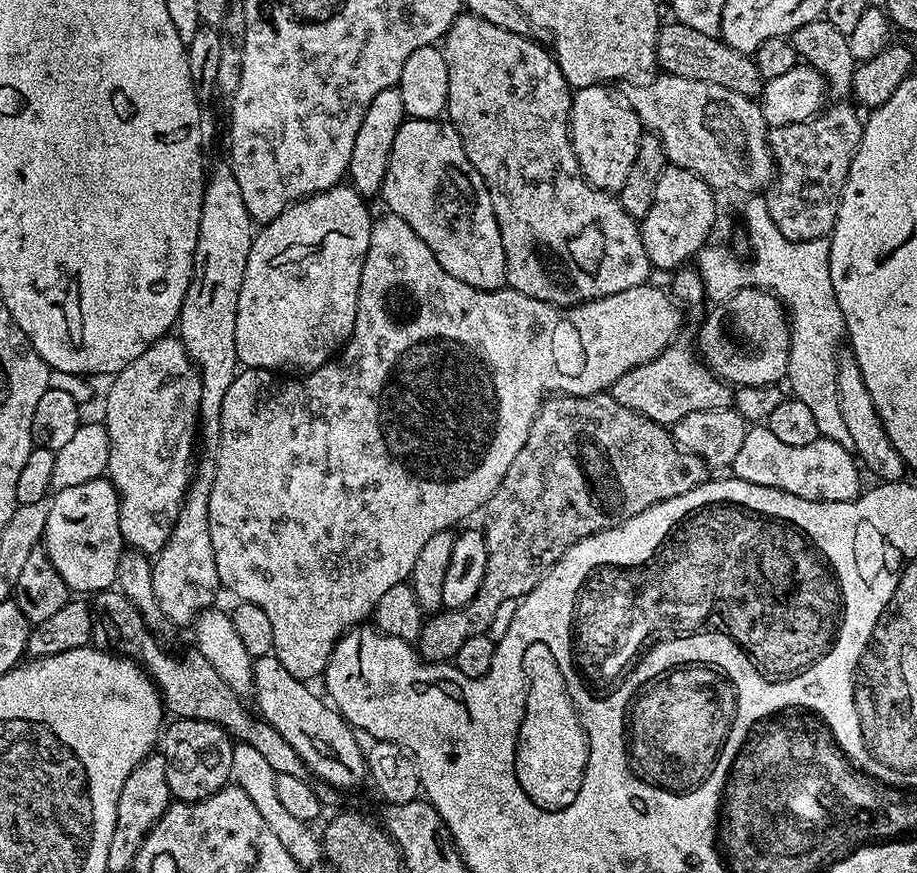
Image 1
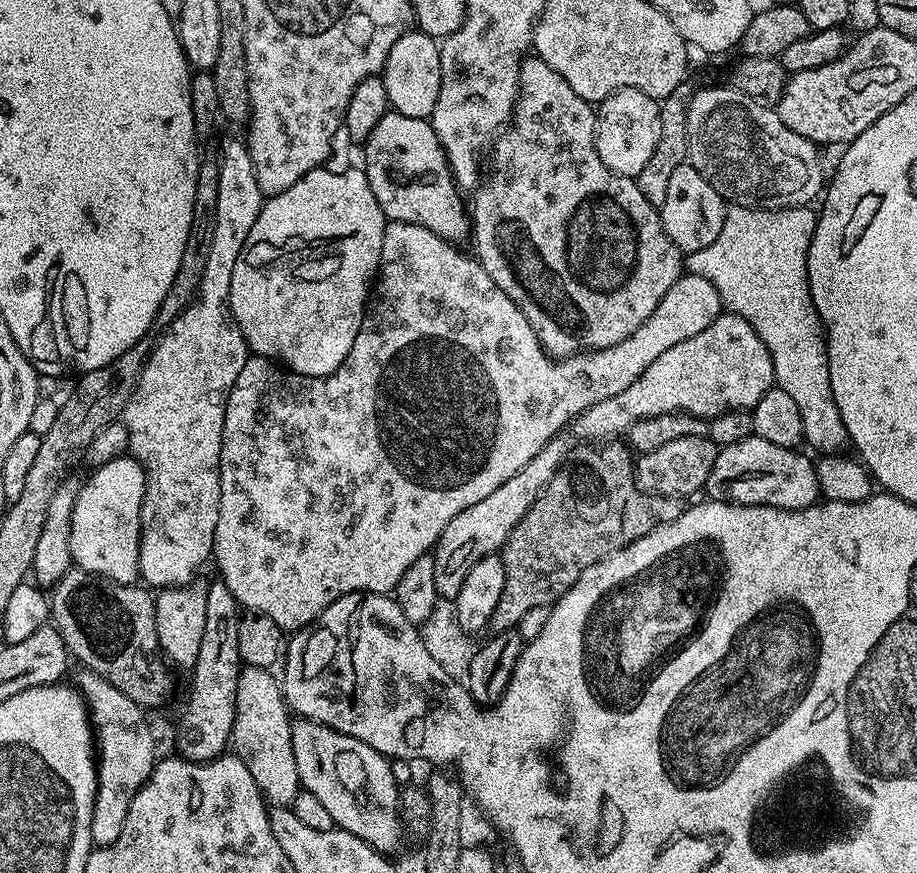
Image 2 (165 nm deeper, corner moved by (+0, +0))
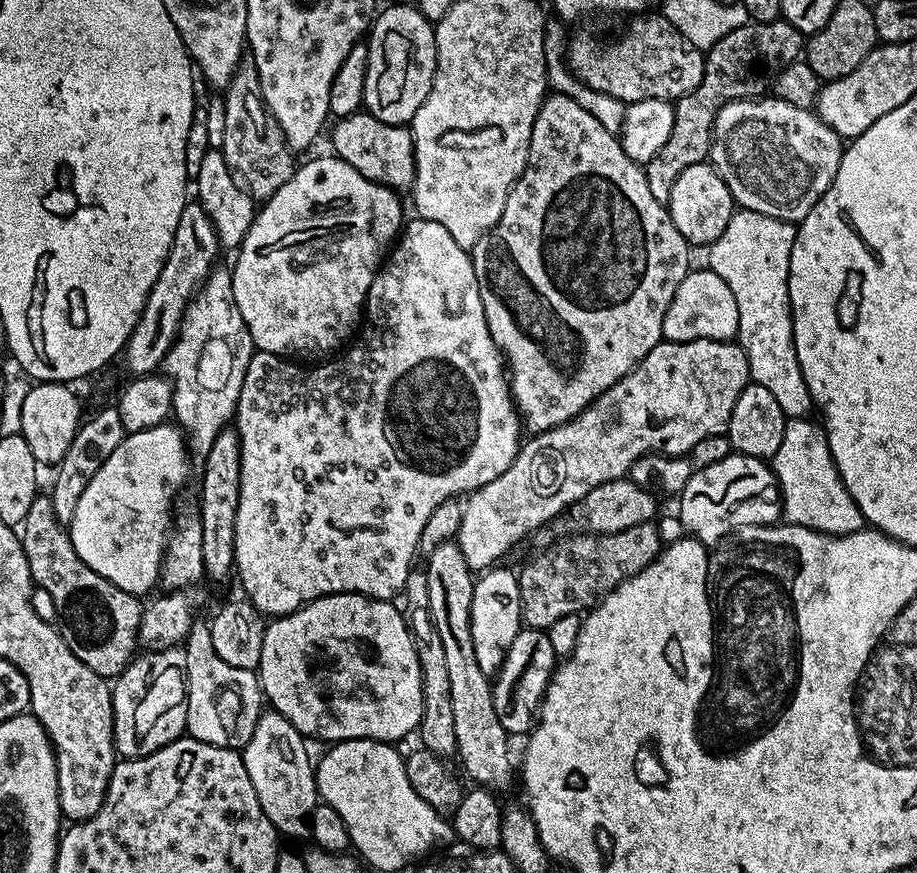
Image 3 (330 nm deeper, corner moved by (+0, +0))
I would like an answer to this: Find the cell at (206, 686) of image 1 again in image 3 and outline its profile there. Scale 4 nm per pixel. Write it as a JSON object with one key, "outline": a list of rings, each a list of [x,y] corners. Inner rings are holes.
{"outline":[[[36,495],[18,535],[26,562],[30,562],[33,585],[48,591],[50,598],[54,598],[58,631],[66,646],[70,646],[94,674],[105,678],[119,676],[138,652],[140,623],[145,609],[141,597],[118,590],[114,582],[106,582],[102,574],[94,574],[94,570],[78,558],[68,528],[58,522],[58,514],[54,514],[51,495]]]}

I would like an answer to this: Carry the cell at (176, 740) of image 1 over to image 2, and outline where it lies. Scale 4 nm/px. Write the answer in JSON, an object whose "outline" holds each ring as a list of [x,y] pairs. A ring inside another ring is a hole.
{"outline":[[[213,579],[213,584],[206,587],[206,623],[202,633],[202,643],[198,649],[198,662],[190,670],[192,676],[192,689],[188,692],[188,705],[176,724],[176,748],[185,760],[193,760],[199,764],[206,760],[214,760],[218,756],[225,755],[232,739],[232,727],[234,726],[234,714],[236,713],[236,691],[238,690],[238,674],[242,667],[242,661],[238,654],[238,626],[240,625],[241,609],[236,603],[234,594],[230,594],[230,586],[226,586],[223,580]]]}

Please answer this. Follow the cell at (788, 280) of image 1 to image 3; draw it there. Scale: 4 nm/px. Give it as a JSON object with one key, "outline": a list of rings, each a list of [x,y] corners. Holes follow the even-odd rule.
{"outline":[[[740,208],[733,211],[726,230],[707,249],[707,267],[711,268],[734,294],[738,302],[738,343],[748,359],[751,383],[766,386],[785,416],[804,418],[813,411],[810,390],[806,378],[802,378],[802,366],[798,366],[798,354],[794,350],[794,326],[788,289],[790,250],[794,250],[797,225],[787,220],[770,218],[754,210]]]}

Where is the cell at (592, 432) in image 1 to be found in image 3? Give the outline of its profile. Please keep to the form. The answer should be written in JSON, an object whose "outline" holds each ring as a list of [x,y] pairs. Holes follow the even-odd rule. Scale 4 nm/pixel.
{"outline":[[[649,522],[630,526],[618,534],[571,534],[565,540],[549,546],[545,552],[540,552],[524,569],[519,569],[520,581],[520,615],[523,623],[529,628],[547,629],[558,622],[558,618],[566,618],[591,610],[624,580],[629,580],[646,566],[656,561],[662,551],[662,543],[656,524]]]}

